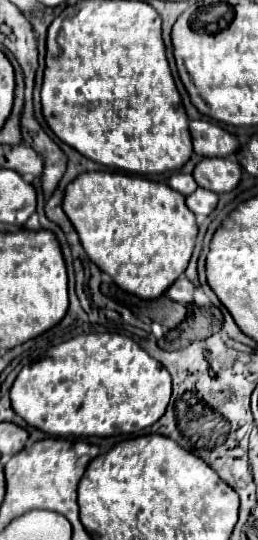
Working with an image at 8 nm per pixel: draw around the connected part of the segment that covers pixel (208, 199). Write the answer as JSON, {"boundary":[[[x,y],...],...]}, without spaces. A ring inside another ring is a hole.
{"boundary":[[[197,189],[195,193],[185,197],[187,207],[197,215],[197,217],[207,217],[215,207],[217,207],[219,195],[207,191],[207,189]]]}

